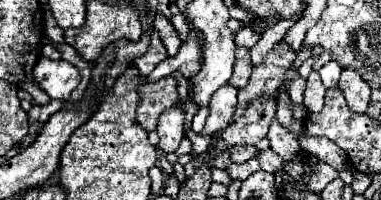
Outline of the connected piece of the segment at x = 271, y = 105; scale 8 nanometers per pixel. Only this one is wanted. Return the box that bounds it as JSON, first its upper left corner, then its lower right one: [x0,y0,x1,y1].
[214,98,276,168]

